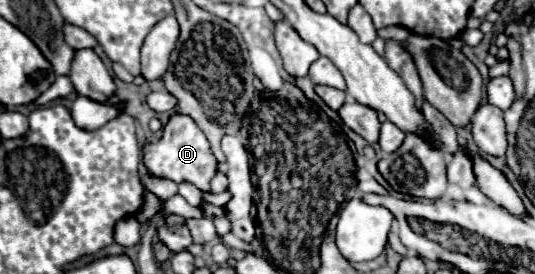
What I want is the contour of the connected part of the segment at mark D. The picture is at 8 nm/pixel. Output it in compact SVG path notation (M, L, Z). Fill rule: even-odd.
M172 114L164 124L162 138L158 142L146 142L142 146L142 154L144 154L144 166L150 176L168 178L176 184L192 182L202 192L210 192L210 180L218 172L218 162L212 156L212 148L204 132L196 126L196 122L190 116L184 114Z

